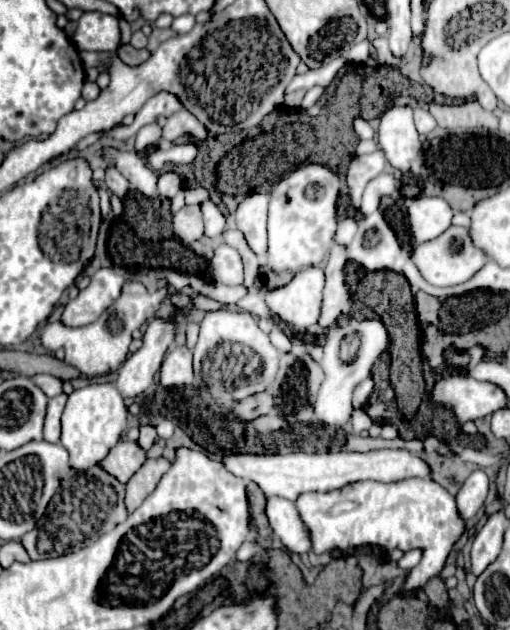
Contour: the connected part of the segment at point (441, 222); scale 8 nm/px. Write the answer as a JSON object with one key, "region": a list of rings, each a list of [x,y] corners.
{"region":[[[427,195],[405,199],[403,203],[407,207],[411,233],[417,243],[425,243],[439,237],[451,225],[453,209],[441,197],[435,197],[435,209],[431,209],[431,197]]]}

